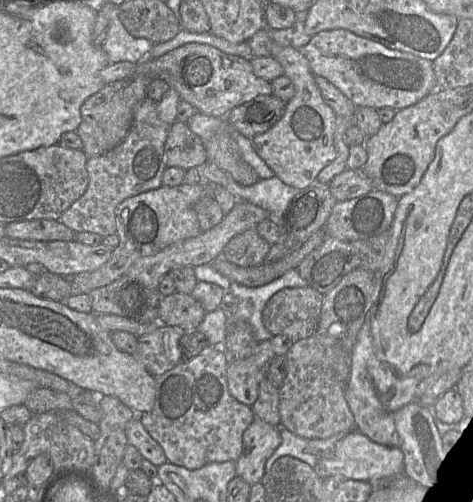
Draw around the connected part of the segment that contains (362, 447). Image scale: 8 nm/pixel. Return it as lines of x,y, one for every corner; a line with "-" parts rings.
352,430
337,442
333,457
321,459
313,469
321,478
342,475
352,480
380,483
403,474
404,455
399,447
377,444
359,431

